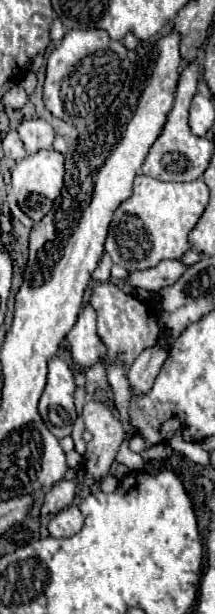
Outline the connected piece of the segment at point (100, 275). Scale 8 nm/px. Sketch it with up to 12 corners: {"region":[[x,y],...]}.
{"region":[[102,255],[100,265],[92,273],[94,281],[110,279],[110,255]]}

